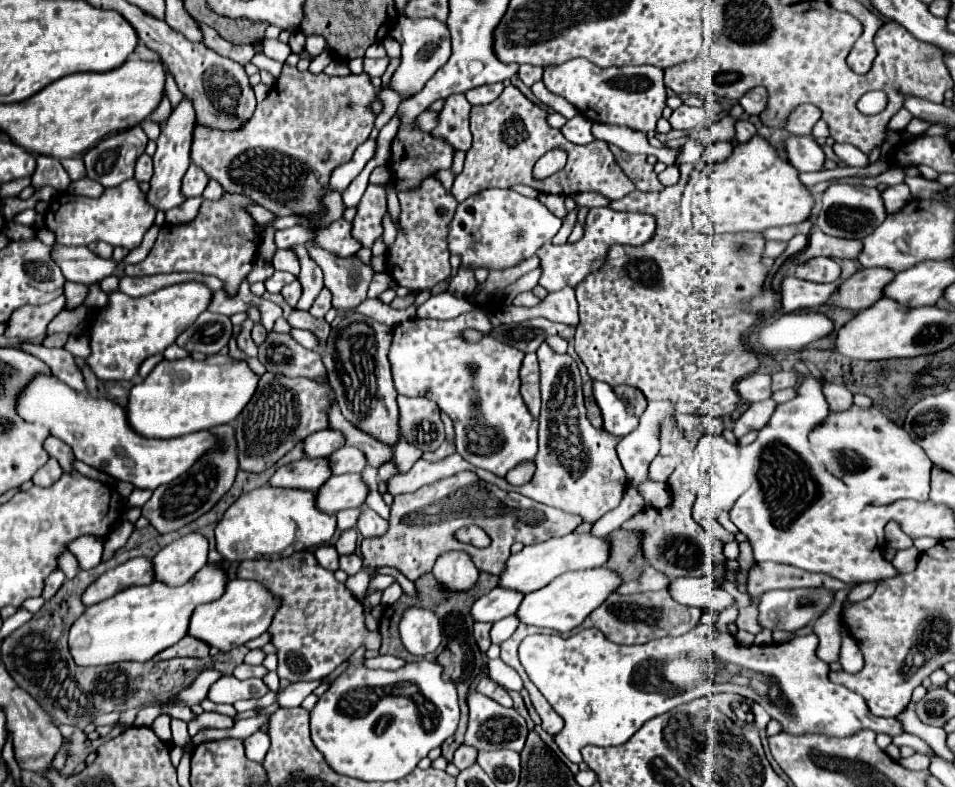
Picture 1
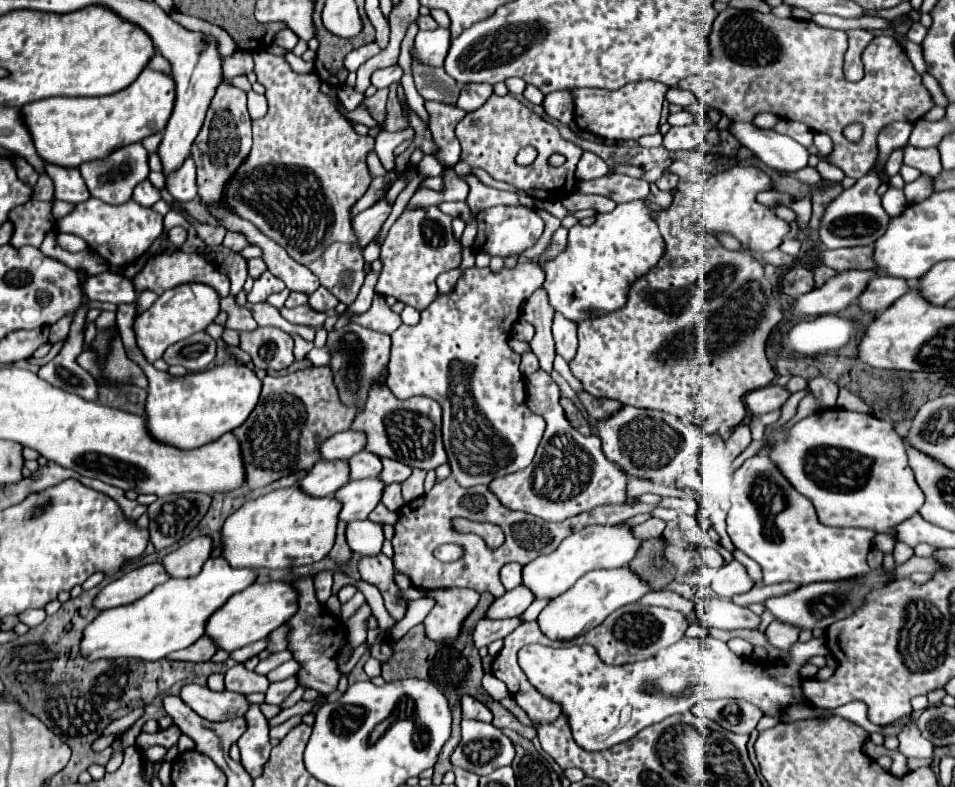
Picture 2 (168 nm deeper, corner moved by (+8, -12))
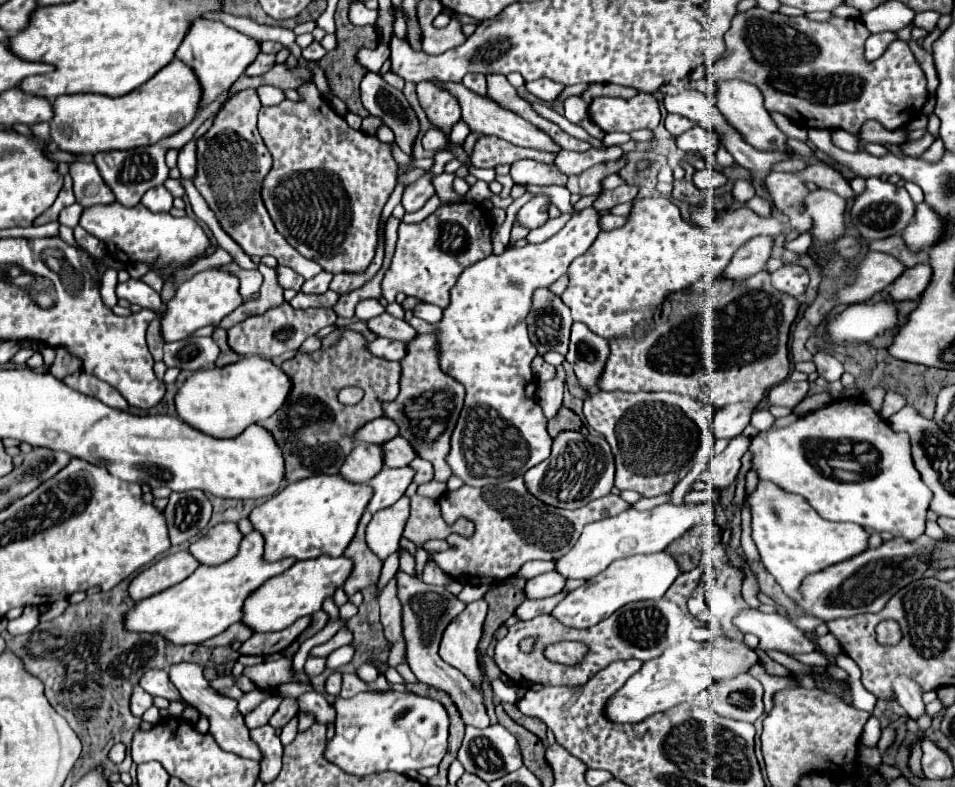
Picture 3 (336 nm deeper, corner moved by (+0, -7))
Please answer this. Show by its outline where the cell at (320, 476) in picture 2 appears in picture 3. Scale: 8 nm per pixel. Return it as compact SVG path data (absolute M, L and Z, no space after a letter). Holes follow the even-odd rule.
M359 443L351 451L351 457L347 457L339 473L353 483L367 483L381 471L381 467L383 467L383 447Z

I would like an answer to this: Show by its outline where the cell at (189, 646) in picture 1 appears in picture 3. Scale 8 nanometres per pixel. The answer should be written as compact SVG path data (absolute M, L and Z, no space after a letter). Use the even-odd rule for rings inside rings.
M235 623L235 625L231 625L227 631L219 633L219 637L207 639L203 645L207 645L207 647L219 647L219 645L235 643L235 641L243 643L243 641L247 641L251 635L253 635L253 629L251 629L251 627L247 627L245 623Z

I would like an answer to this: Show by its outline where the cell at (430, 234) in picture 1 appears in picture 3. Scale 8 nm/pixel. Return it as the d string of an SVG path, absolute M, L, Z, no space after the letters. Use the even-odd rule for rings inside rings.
M459 201L441 205L423 223L401 223L391 267L381 281L381 295L391 303L395 301L397 293L403 291L405 295L445 309L449 305L449 291L457 283L459 275L473 263L489 257L493 251L489 215L485 213L485 229L481 221L483 211L479 205Z

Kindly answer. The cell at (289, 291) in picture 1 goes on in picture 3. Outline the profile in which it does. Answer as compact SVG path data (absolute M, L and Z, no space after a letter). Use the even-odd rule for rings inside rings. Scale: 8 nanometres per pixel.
M321 271L317 277L313 279L307 279L301 287L301 291L305 293L325 293L329 289L329 283L333 279L333 273L327 273L327 271Z

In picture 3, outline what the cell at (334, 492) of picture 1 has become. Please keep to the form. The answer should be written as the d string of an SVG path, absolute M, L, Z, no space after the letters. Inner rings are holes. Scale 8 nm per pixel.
M383 467L383 471L369 481L375 495L373 495L367 511L377 513L379 509L391 507L397 499L401 499L405 495L407 487L413 481L413 475L415 475L415 471L411 467L401 467L401 469Z

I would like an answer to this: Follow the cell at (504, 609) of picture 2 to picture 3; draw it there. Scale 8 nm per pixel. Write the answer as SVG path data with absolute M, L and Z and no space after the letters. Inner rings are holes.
M549 571L529 579L525 585L525 593L527 593L527 599L543 599L543 597L551 597L559 593L565 587L565 583L567 579L561 573Z

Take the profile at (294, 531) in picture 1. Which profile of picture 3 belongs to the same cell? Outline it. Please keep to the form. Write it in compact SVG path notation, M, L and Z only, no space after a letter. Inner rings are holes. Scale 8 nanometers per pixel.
M319 475L319 477L307 477L299 483L289 483L285 489L281 489L275 497L265 501L263 505L255 507L249 515L255 531L261 531L265 537L265 557L267 561L279 561L285 557L295 559L311 559L319 555L331 555L339 557L355 537L357 525L361 515L365 513L369 501L373 497L373 491L369 485L351 483L337 475Z

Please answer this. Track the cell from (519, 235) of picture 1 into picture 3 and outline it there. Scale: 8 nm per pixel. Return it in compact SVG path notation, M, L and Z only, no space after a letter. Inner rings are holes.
M537 193L531 201L527 201L521 207L521 211L517 213L517 221L529 229L535 229L549 219L549 215L547 215L549 205L551 205L551 199L543 193Z

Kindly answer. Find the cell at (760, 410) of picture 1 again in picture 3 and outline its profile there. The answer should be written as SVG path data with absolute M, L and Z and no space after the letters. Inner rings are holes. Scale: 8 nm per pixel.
M745 435L735 437L723 453L719 453L711 459L709 467L699 475L699 479L705 481L713 489L729 487L737 479L737 473L741 469L741 457L747 451L749 441L751 439Z

